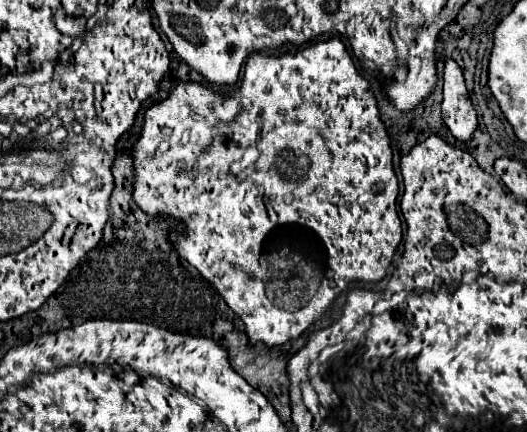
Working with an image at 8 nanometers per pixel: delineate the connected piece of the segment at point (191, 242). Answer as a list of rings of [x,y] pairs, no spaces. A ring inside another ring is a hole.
[[[333,37],[329,41],[319,41],[315,45],[309,45],[293,55],[281,55],[281,57],[269,57],[263,53],[253,53],[243,71],[243,87],[239,87],[231,97],[221,97],[209,89],[205,89],[201,83],[175,83],[171,89],[169,97],[161,103],[155,103],[153,107],[147,109],[145,113],[145,123],[139,141],[133,147],[133,159],[135,159],[135,203],[147,211],[149,215],[157,215],[159,211],[165,215],[175,217],[177,221],[183,221],[187,225],[187,231],[183,233],[173,233],[171,243],[179,257],[187,259],[203,279],[211,281],[215,289],[223,295],[227,305],[243,319],[245,331],[251,343],[263,341],[267,347],[281,345],[289,339],[299,337],[303,331],[307,331],[317,319],[321,319],[335,297],[347,289],[349,283],[353,281],[367,281],[375,283],[385,277],[387,267],[391,265],[393,253],[397,245],[401,243],[401,221],[397,215],[397,177],[393,171],[393,153],[389,147],[389,135],[385,131],[385,125],[381,123],[379,109],[375,95],[369,87],[369,83],[357,73],[349,53],[345,51],[345,45],[341,39]],[[265,131],[267,133],[267,189],[259,187],[241,187],[237,189],[237,177],[219,177],[219,167],[215,167],[215,133],[241,133],[245,135],[245,143],[239,149],[245,149],[251,145],[257,137],[257,133]]]

